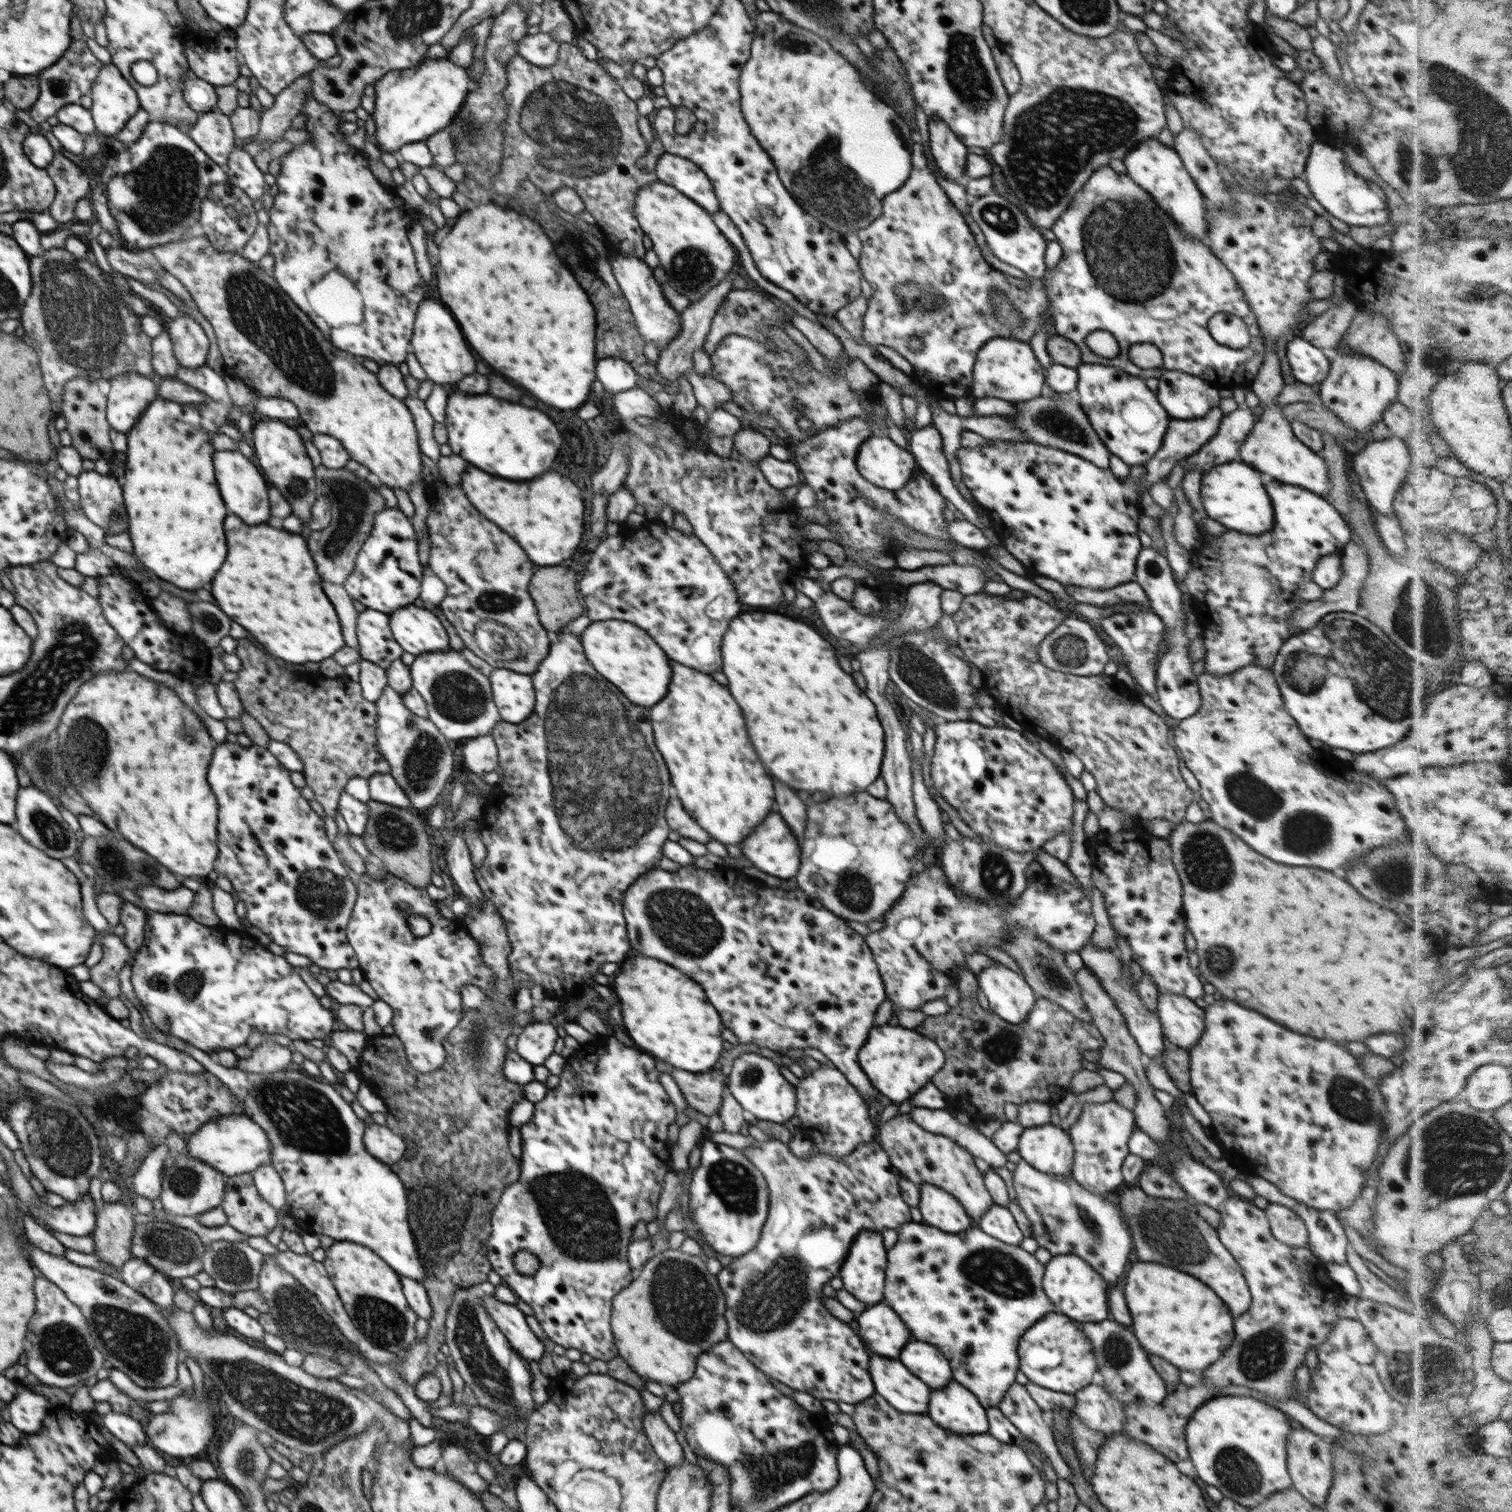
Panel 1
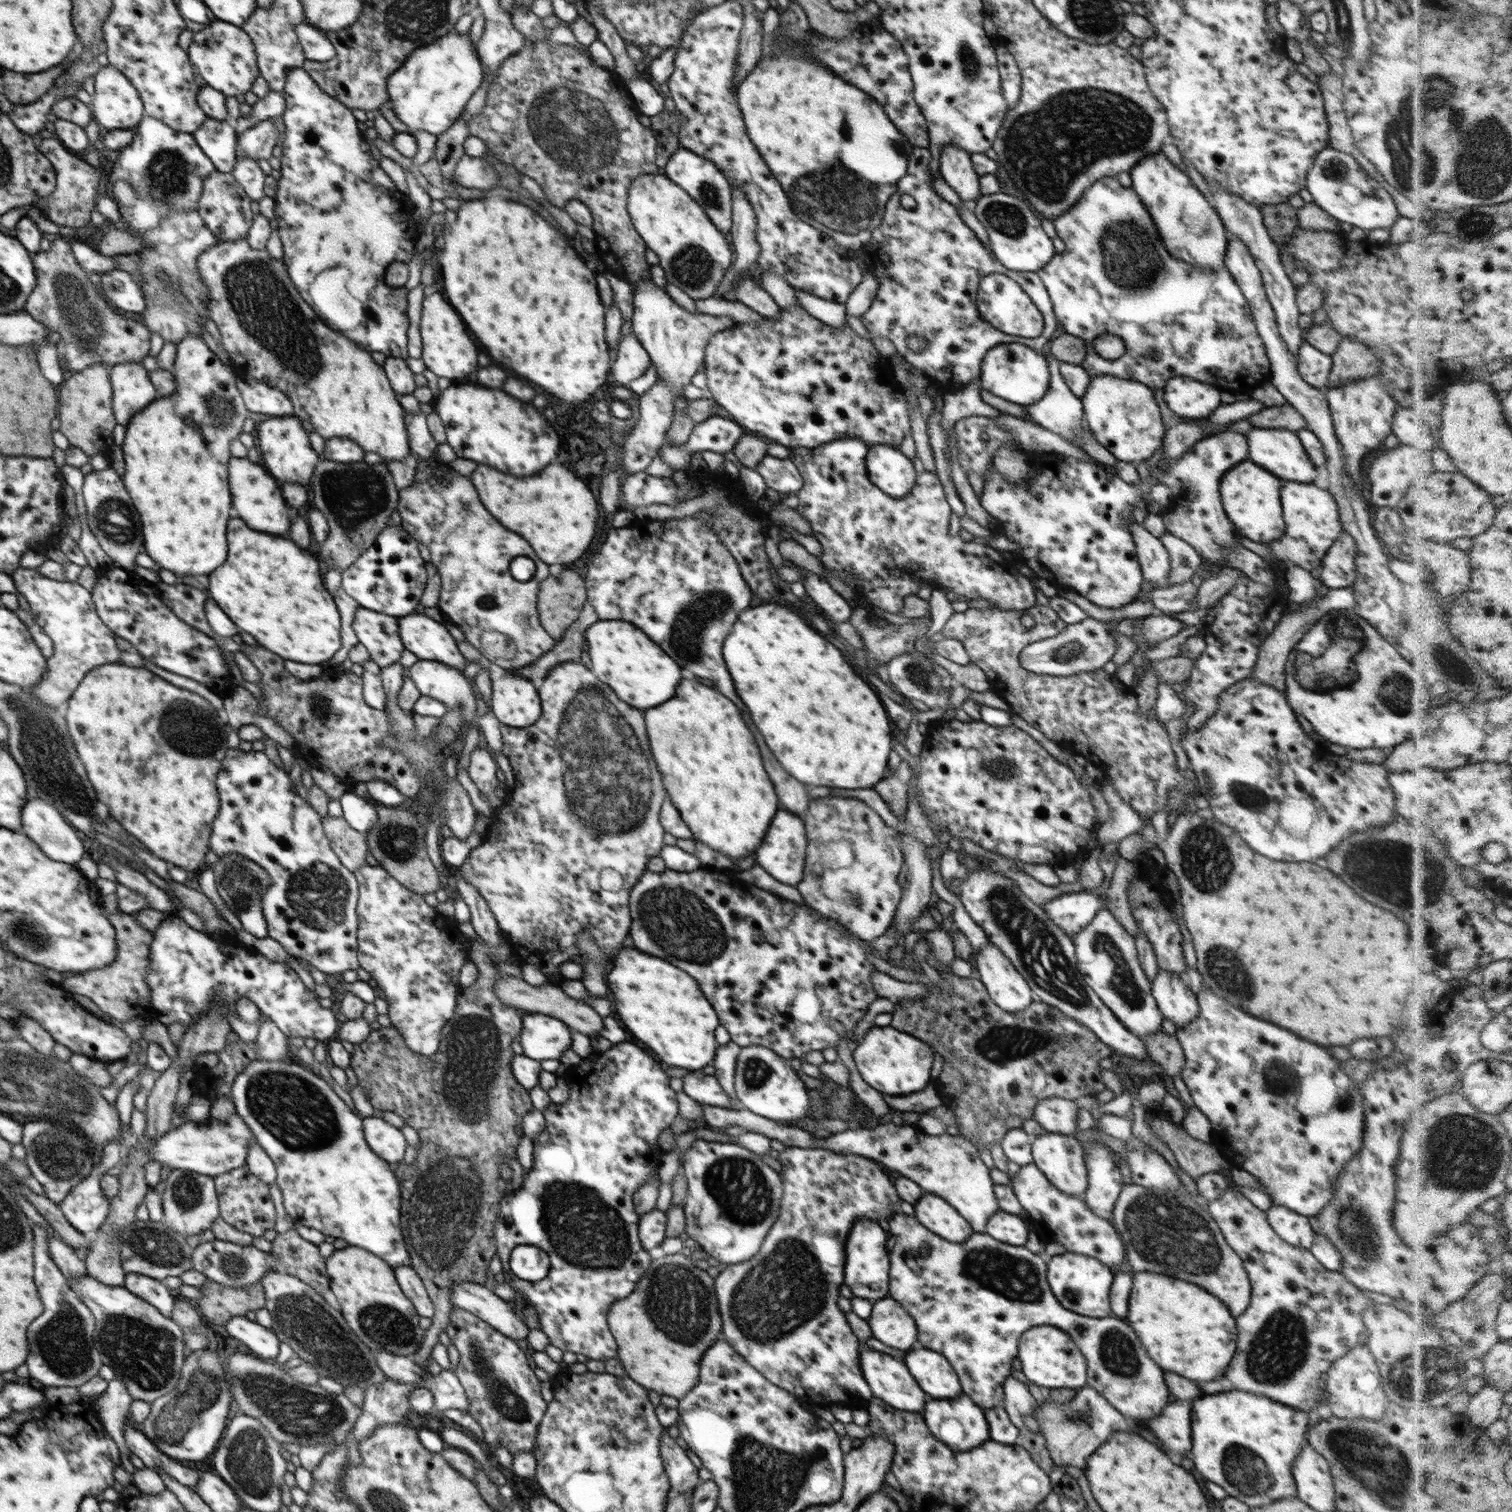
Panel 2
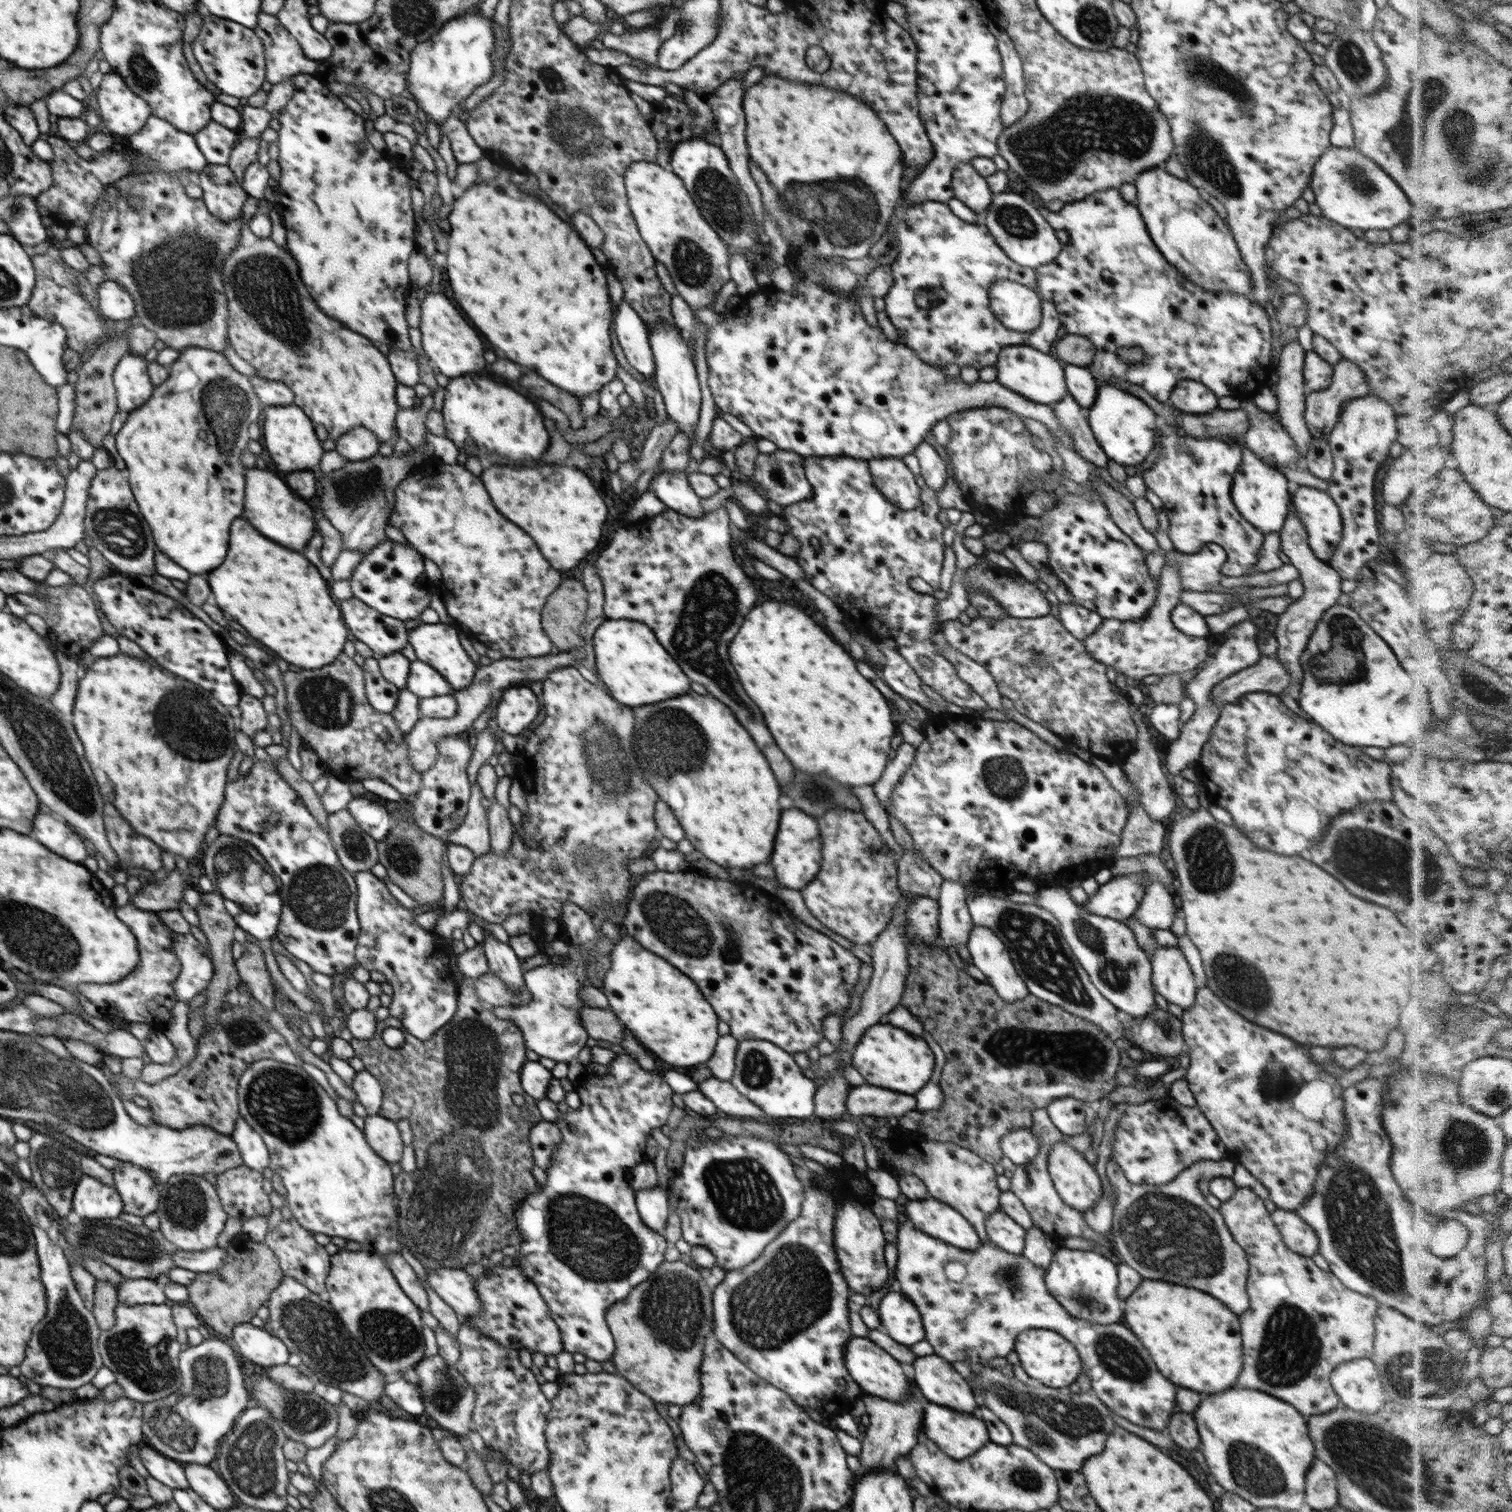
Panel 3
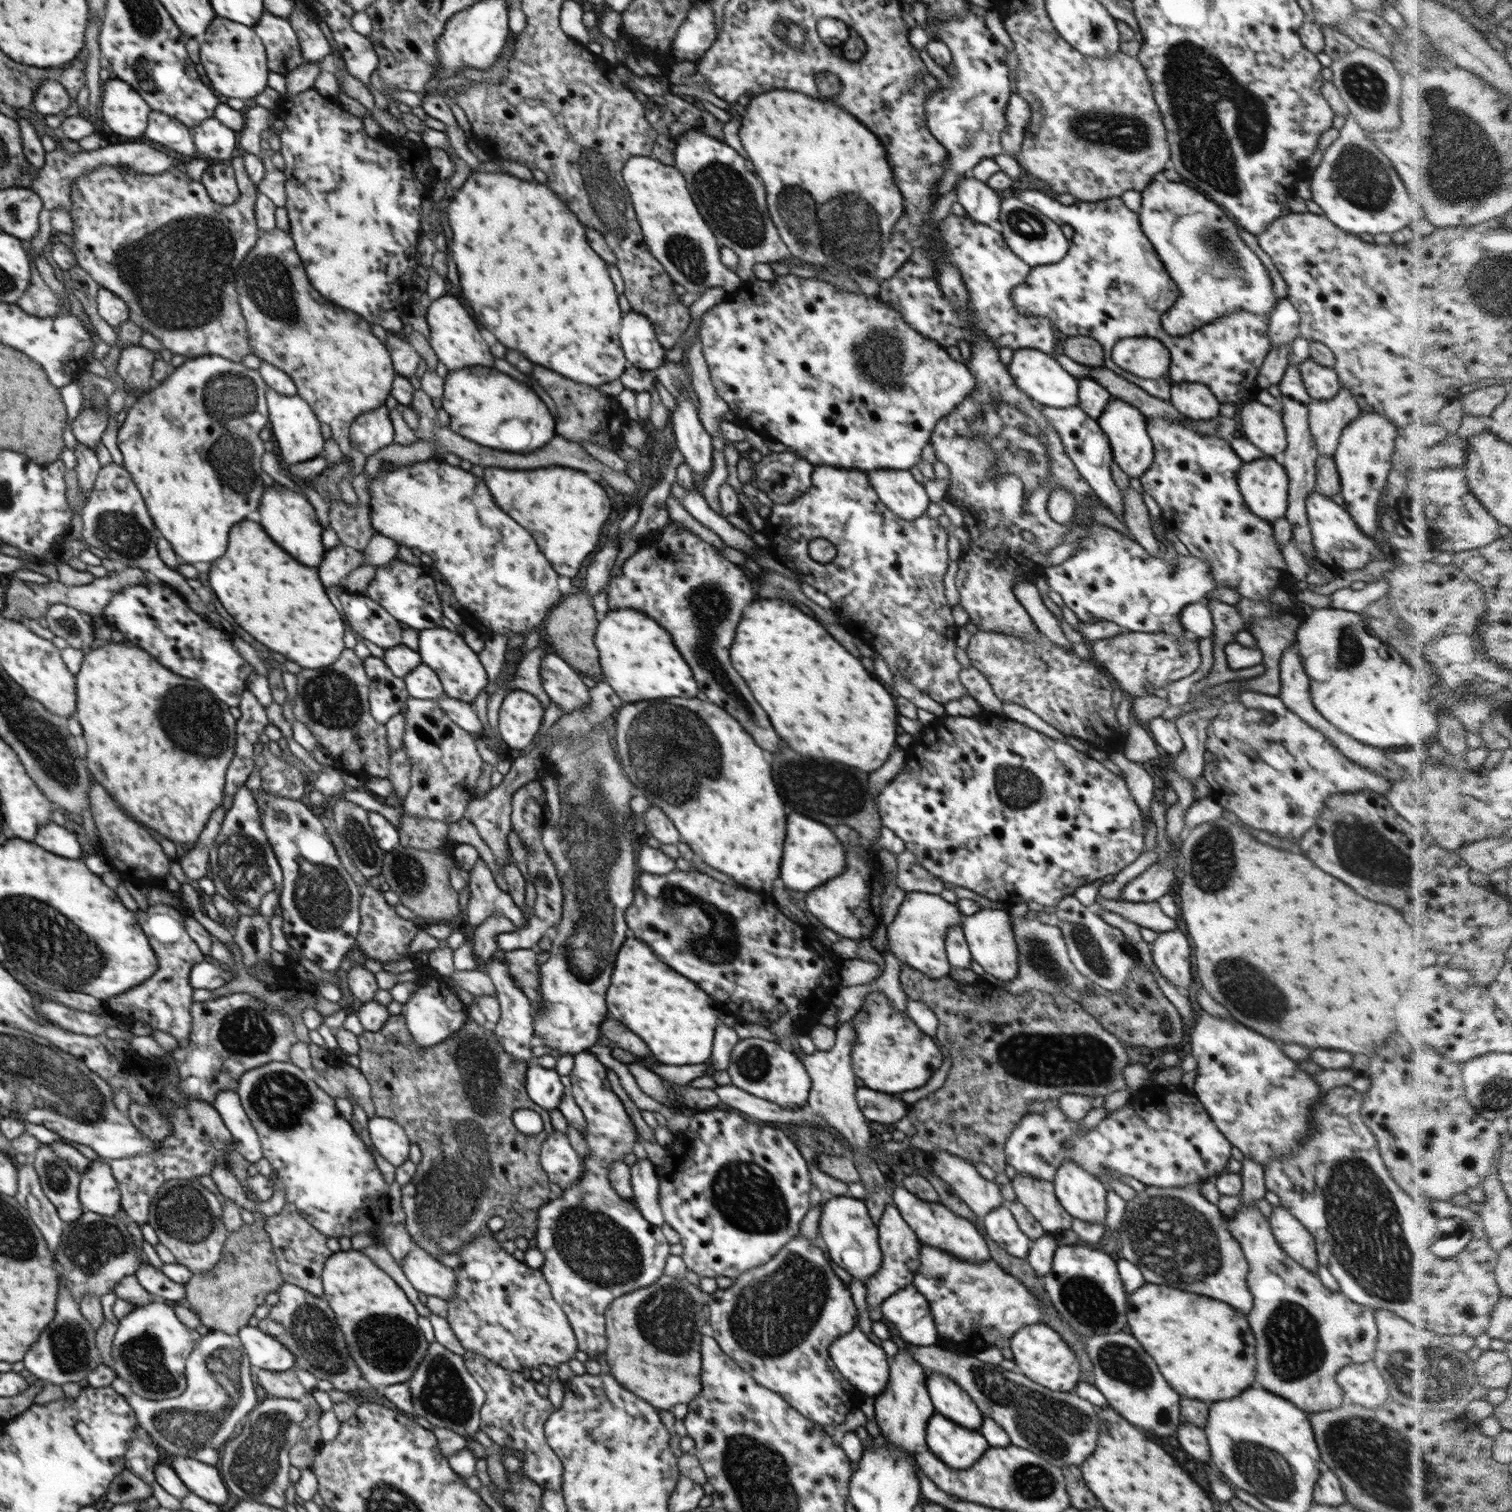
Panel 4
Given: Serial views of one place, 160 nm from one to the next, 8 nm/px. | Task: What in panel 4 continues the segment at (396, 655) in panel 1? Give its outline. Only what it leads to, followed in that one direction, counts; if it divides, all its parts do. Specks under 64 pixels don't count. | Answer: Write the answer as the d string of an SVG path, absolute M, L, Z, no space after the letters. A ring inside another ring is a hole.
M338 592L352 628L365 640L384 650L401 644L402 627L385 608L365 594Z

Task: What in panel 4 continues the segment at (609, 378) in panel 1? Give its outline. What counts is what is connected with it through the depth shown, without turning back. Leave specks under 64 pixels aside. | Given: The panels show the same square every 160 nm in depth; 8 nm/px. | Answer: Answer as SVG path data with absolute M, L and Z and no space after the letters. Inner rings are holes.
M632 310L623 313L619 339L629 366L636 371L653 371L663 364L666 349L643 314Z

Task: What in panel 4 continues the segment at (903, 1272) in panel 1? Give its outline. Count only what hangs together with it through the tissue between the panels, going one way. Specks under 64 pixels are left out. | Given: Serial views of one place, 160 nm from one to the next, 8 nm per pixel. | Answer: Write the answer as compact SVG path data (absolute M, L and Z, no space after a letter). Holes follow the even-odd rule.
M921 1243L920 1268L912 1280L913 1286L929 1302L938 1333L938 1344L961 1355L977 1356L982 1350L1002 1349L1004 1342L1023 1326L1042 1323L1042 1303L1020 1280L1007 1273L992 1258L984 1262L968 1262L934 1246ZM1125 1329L1114 1334L1081 1335L1094 1367L1094 1386L1112 1407L1134 1426L1158 1436L1170 1436L1180 1426L1180 1396L1158 1372L1156 1362L1146 1354L1138 1340Z

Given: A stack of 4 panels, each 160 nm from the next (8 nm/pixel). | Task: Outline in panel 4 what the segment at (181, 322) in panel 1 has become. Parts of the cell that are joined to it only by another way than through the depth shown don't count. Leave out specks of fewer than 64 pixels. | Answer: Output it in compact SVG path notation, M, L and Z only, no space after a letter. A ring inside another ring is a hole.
M196 355L175 367L175 371L161 383L142 392L127 410L125 421L117 434L123 467L131 472L136 482L140 482L140 494L148 498L147 510L151 511L156 526L172 544L174 552L184 558L181 562L196 564L214 562L220 558L226 550L230 528L244 520L250 512L258 510L262 490L265 490L264 481L260 478L260 460L266 450L260 430L269 421L266 391L267 384L259 369L250 369L243 362L234 362L221 356ZM218 480L244 496L230 494L230 490Z

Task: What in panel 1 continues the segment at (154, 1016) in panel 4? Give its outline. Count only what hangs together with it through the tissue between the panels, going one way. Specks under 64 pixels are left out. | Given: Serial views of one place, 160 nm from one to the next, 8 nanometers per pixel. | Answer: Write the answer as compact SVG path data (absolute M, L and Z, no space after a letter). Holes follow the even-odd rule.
M114 933L104 935L100 943L103 957L95 966L90 968L89 980L98 985L107 998L118 998L121 993L118 974L127 962L132 965L135 957L128 952L124 939L114 935Z

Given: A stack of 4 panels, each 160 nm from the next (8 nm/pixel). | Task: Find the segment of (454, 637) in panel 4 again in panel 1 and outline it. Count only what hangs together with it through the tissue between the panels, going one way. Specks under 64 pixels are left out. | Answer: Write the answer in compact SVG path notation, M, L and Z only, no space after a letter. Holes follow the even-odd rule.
M410 604L393 610L388 616L392 634L402 650L418 656L430 650L449 649L446 629L425 607Z

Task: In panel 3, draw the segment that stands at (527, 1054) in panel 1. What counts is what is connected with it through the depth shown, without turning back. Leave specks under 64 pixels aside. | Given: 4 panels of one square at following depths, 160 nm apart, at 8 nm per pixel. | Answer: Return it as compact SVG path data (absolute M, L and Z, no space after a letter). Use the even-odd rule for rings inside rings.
M574 946L565 954L567 958L564 964L537 967L532 970L522 968L525 987L531 994L529 1003L518 1007L493 1006L491 1013L498 1018L515 1022L522 1031L526 1048L534 1050L540 1057L566 1062L569 1066L567 1078L575 1082L586 1072L585 1066L578 1061L577 1056L589 1038L589 1032L581 1021L581 1008L585 1004L577 994L578 990L589 982L587 964L597 960L599 956L581 953Z

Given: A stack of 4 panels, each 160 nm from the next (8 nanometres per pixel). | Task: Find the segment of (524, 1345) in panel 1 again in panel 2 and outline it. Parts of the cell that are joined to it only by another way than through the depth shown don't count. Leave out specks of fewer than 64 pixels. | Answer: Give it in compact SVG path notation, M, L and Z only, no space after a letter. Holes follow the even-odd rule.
M462 1282L452 1286L451 1301L455 1307L467 1310L487 1322L504 1336L527 1340L530 1329L506 1300L494 1294L489 1286Z

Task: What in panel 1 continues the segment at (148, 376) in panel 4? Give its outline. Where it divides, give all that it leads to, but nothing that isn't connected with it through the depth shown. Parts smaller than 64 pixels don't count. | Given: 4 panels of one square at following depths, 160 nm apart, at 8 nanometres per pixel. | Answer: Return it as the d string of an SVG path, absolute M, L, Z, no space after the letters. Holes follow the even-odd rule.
M138 373L114 377L107 395L107 421L112 429L127 433L159 397L159 387Z

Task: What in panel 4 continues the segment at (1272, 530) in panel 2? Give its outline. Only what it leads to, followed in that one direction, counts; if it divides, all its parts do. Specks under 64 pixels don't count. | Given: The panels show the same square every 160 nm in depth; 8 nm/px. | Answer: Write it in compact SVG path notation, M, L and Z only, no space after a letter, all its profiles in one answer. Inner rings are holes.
M1267 457L1243 462L1238 486L1245 505L1269 523L1285 516L1288 508L1289 480L1279 458Z

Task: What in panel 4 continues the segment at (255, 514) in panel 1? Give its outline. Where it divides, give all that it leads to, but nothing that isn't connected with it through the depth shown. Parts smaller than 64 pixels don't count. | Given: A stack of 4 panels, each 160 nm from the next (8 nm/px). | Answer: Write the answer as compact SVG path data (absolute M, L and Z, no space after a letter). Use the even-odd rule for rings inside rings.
M281 484L266 486L260 502L260 514L262 514L262 528L268 532L268 536L280 544L288 554L292 554L296 560L300 560L306 566L320 566L325 555L322 544L323 526L319 523L315 508L305 495L290 490Z

